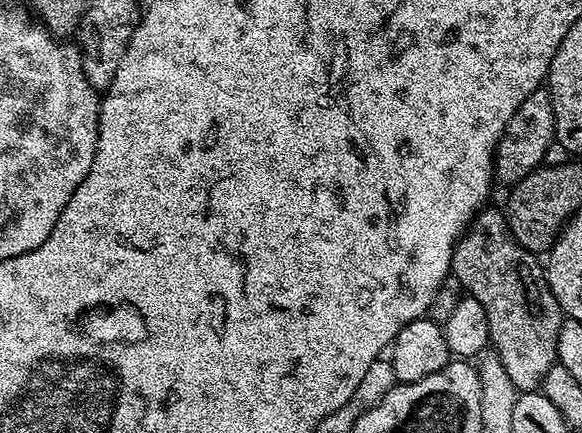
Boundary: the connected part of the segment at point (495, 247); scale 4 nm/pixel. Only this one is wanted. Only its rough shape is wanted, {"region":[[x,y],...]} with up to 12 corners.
{"region":[[487,206],[450,275],[485,306],[490,347],[534,392],[565,317],[540,257]]}

